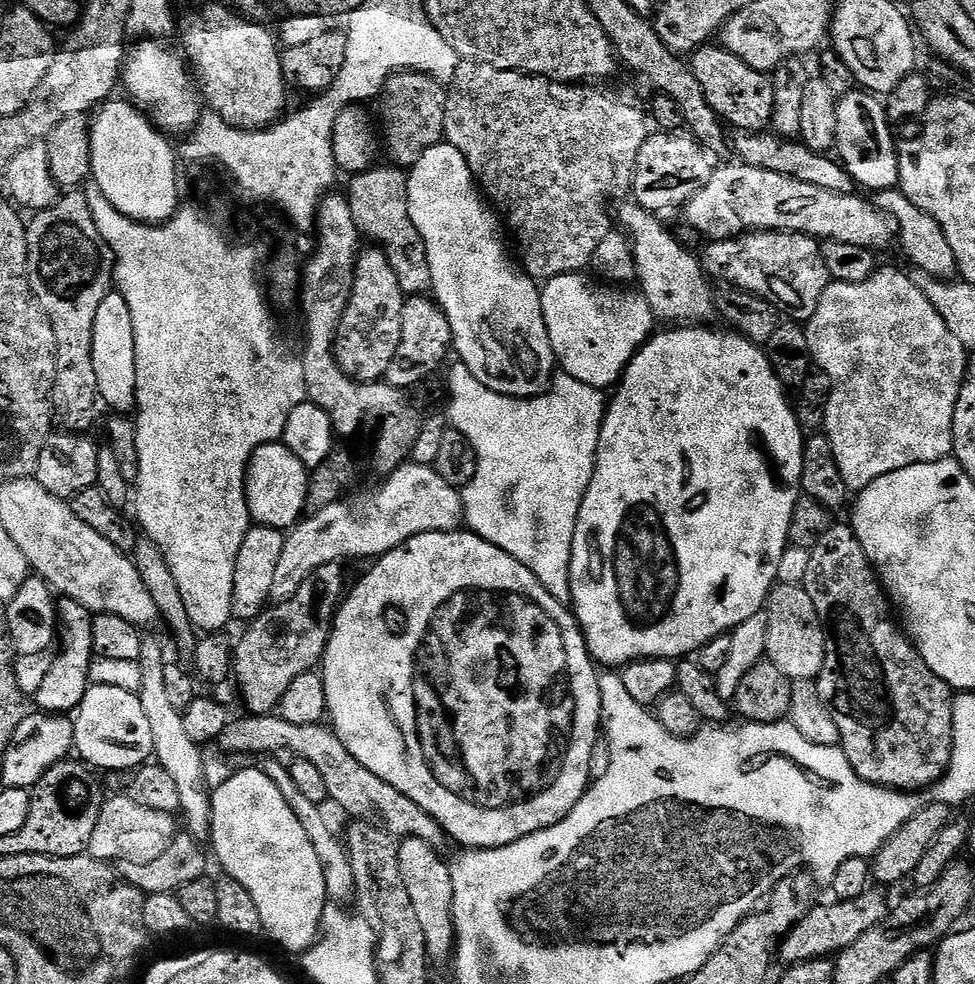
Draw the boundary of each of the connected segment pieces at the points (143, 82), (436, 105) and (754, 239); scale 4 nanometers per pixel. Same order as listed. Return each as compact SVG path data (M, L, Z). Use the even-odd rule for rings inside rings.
M146 38L141 42L143 43L136 49L131 49L126 60L126 80L128 76L128 84L132 87L133 94L137 96L135 99L141 105L148 104L147 111L151 119L161 129L177 128L178 131L187 133L199 123L202 110L200 110L200 92L196 89L183 58L174 49L167 48L164 45L166 43L159 39Z
M415 70L397 71L383 85L384 132L388 135L388 148L392 151L390 158L393 165L404 170L411 169L418 163L420 156L435 144L445 139L444 123L446 122L446 92L441 81L427 72Z
M753 230L735 238L718 240L709 243L706 268L713 277L724 275L729 285L735 286L744 293L751 293L756 298L773 296L781 300L788 308L797 308L805 314L811 313L820 304L826 287L826 261L821 245L815 236L804 232L786 232L783 230Z

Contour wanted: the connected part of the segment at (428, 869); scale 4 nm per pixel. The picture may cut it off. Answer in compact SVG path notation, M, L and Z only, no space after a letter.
M419 836L405 837L401 841L399 860L404 883L408 885L416 917L424 928L424 941L428 944L429 957L444 960L453 955L458 932L454 927L452 899L452 871L429 839Z

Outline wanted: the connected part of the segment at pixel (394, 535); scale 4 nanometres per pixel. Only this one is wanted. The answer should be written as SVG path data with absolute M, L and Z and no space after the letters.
M405 462L399 469L387 477L388 480L377 492L369 496L360 496L357 500L349 501L343 498L335 504L326 504L315 509L313 516L308 516L296 530L287 535L285 554L282 556L282 572L285 577L292 576L293 585L299 586L308 577L313 576L319 568L337 562L349 562L355 556L372 556L379 558L390 550L402 546L410 538L427 532L444 532L461 527L466 516L464 498L461 489L451 480L444 477L444 473L435 467L415 462Z

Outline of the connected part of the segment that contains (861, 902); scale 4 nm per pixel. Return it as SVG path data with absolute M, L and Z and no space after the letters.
M873 890L867 892L862 898L854 898L853 900L836 900L835 902L831 902L832 904L828 905L824 905L823 902L817 903L815 906L813 906L813 908L809 910L807 914L805 914L805 916L802 918L802 922L798 922L796 925L794 925L790 930L790 934L784 937L778 949L779 959L781 961L784 959L786 962L785 965L791 966L793 964L801 964L802 962L806 962L807 960L822 960L831 957L833 954L840 954L844 952L844 950L851 947L854 942L858 942L858 938L862 938L862 934L866 934L870 931L871 928L874 928L881 924L881 922L883 922L883 920L886 919L886 917L888 916L890 911L890 904L887 904L887 902L879 896L878 892L879 891Z

